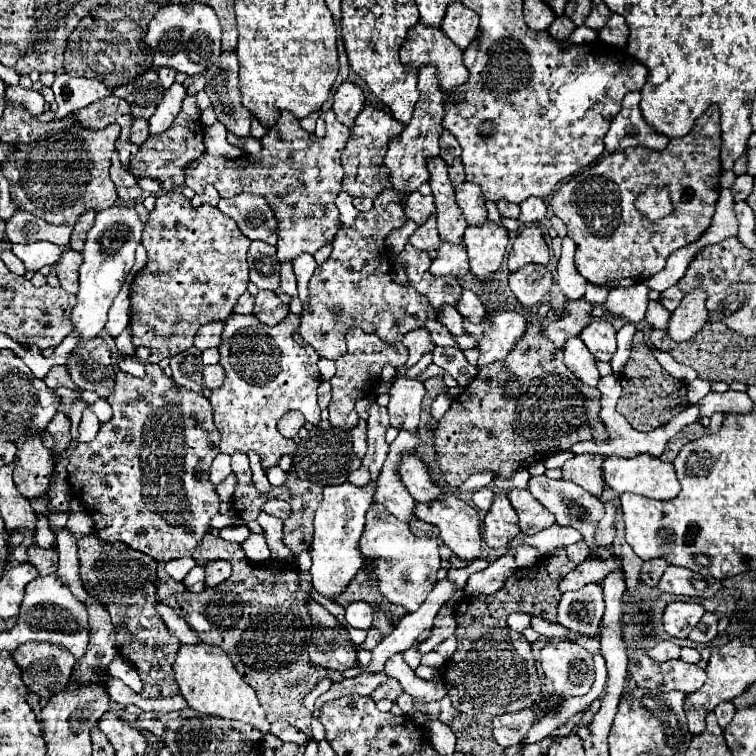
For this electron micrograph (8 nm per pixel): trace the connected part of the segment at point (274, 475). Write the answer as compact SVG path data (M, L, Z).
M273 467L271 471L267 471L267 479L269 479L269 483L273 485L273 487L281 487L281 485L285 485L287 483L287 473L285 471L281 471L279 467Z

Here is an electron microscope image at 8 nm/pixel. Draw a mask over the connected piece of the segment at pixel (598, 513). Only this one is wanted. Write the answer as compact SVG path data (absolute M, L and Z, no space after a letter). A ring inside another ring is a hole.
M533 475L529 479L529 491L531 491L531 495L535 495L535 499L539 503L543 503L555 515L557 525L573 527L573 529L577 529L583 535L585 543L589 545L589 551L595 553L595 559L601 559L601 561L611 559L611 555L613 555L611 545L599 545L597 539L595 539L597 525L599 525L599 521L603 519L603 513L605 513L603 503L595 495L583 491L579 485L575 485L571 481L563 481L563 479L555 481L555 479L549 479L547 475Z

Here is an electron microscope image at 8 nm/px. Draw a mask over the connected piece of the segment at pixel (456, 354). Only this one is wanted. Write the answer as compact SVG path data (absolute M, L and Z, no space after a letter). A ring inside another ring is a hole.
M435 347L433 363L443 367L449 375L453 375L457 379L459 387L465 387L477 375L477 367L469 365L463 351L455 349L455 347Z

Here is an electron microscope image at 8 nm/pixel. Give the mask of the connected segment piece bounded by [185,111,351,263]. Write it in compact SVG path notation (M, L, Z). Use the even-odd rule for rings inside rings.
M333 111L325 113L327 121L327 133L323 139L319 139L315 133L307 133L301 129L299 121L291 113L283 113L275 127L267 131L267 135L261 139L263 149L257 155L241 155L239 159L225 159L225 157L215 157L209 153L203 153L197 161L193 161L187 171L185 171L185 185L191 187L195 193L201 193L205 185L213 185L221 197L233 197L239 193L257 193L267 199L271 205L275 219L277 219L277 259L283 261L293 261L295 257L309 253L313 255L317 249L323 245L329 245L335 241L335 235L341 227L339 221L339 211L335 205L335 199L341 191L341 181L343 181L343 165L341 165L341 151L349 139L349 129L341 125L335 117Z

